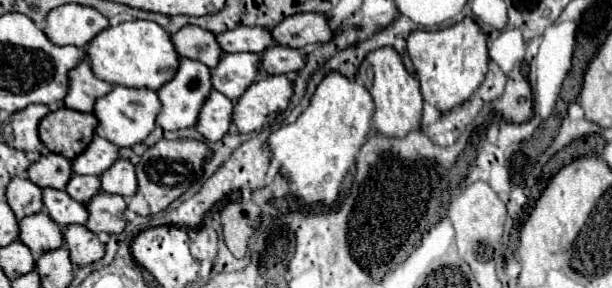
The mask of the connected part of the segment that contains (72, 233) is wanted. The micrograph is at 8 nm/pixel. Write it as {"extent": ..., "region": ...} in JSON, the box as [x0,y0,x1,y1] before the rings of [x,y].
{"extent":[62,224,104,266],"region":[[[70,224],[62,234],[74,266],[86,266],[104,256],[104,244],[96,238],[96,234],[92,234],[84,226]]]}

